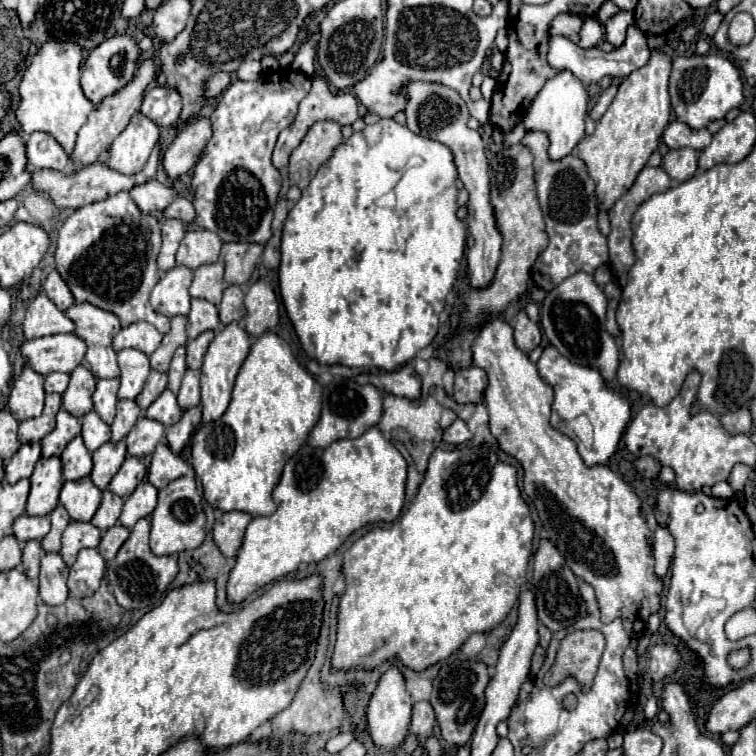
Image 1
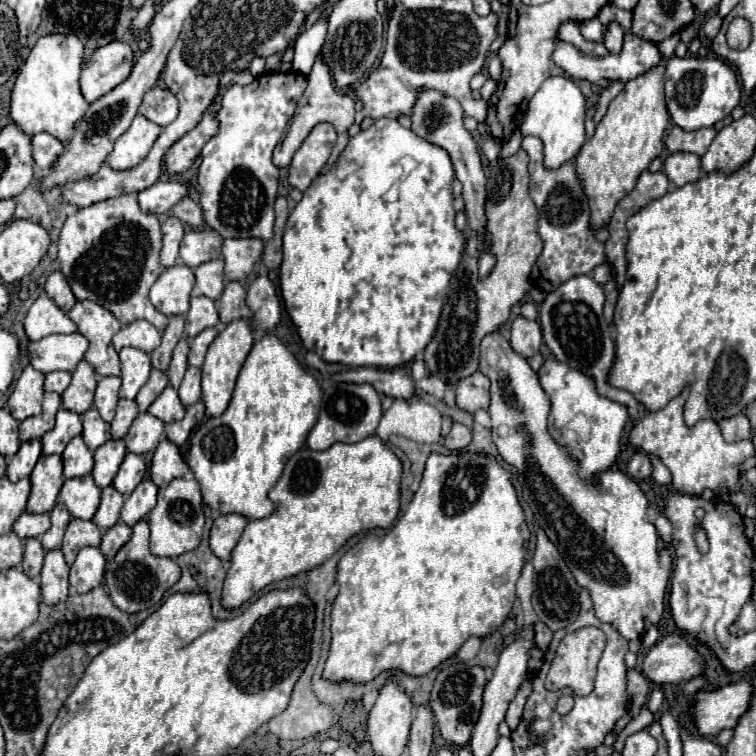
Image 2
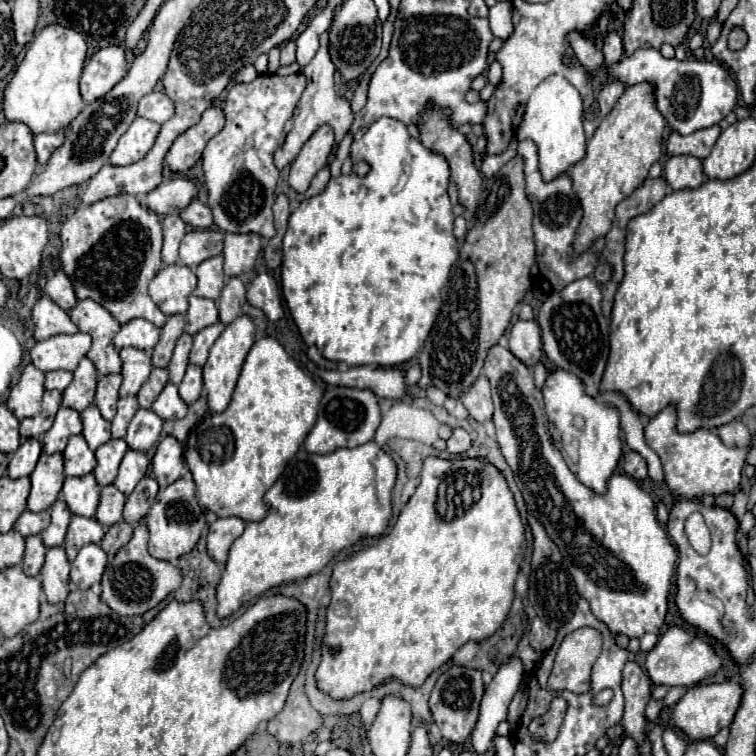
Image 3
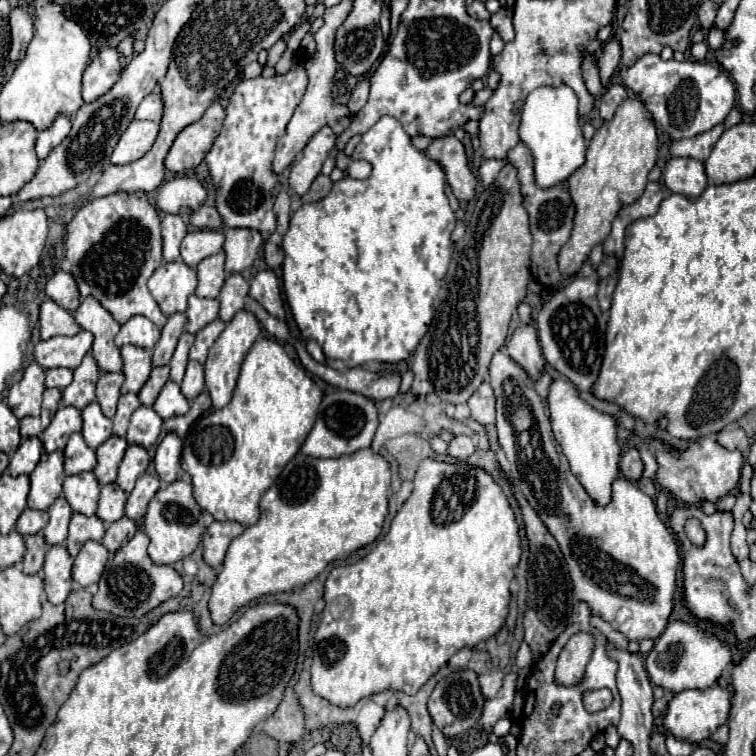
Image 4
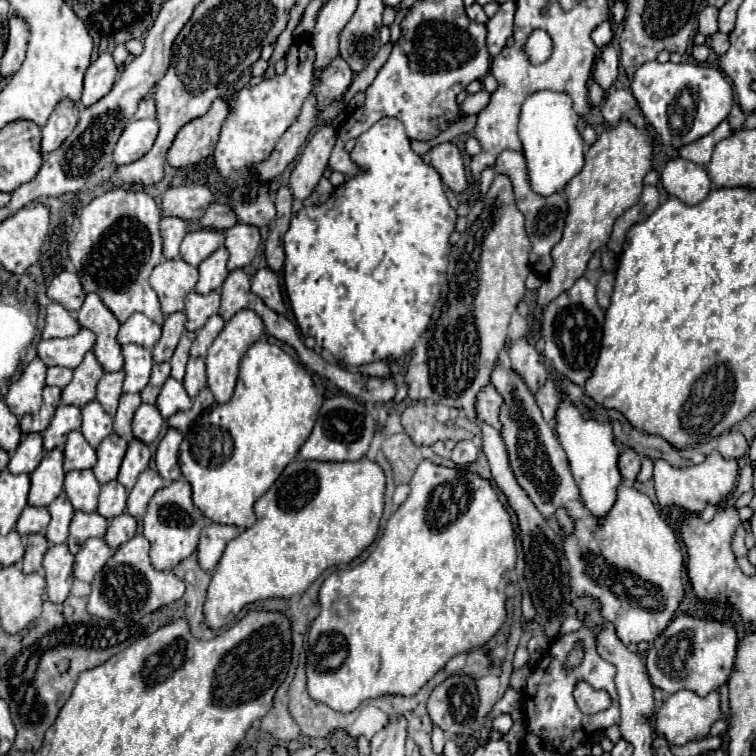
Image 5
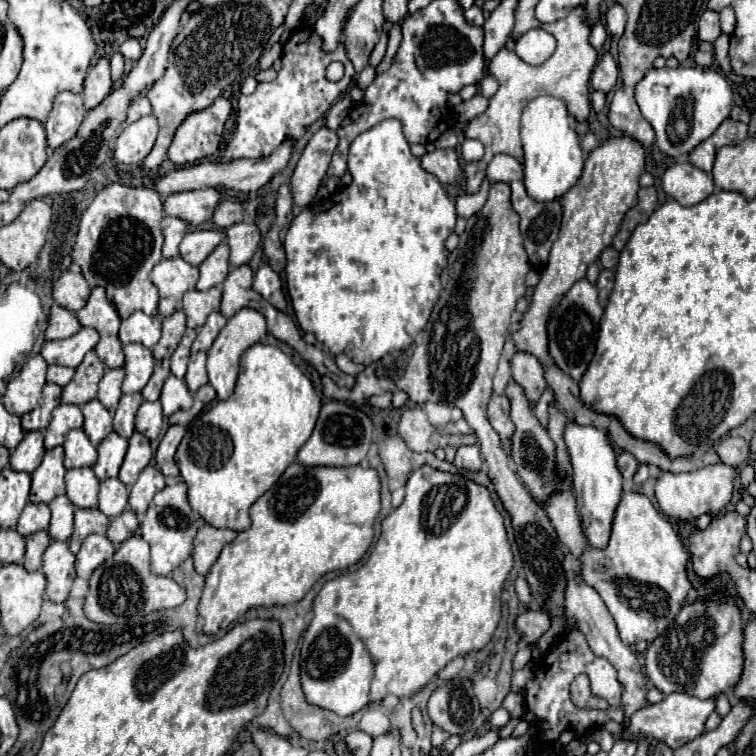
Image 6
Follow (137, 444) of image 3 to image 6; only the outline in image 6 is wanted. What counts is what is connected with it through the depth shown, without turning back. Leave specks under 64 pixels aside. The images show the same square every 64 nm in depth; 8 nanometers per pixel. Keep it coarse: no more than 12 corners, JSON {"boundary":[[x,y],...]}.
{"boundary":[[142,402],[136,430],[156,440],[164,416],[158,402]]}

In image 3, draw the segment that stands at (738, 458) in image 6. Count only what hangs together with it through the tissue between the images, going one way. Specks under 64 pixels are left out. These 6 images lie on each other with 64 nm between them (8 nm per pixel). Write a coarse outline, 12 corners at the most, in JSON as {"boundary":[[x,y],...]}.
{"boundary":[[742,420],[718,428],[728,446],[750,446],[752,436]]}

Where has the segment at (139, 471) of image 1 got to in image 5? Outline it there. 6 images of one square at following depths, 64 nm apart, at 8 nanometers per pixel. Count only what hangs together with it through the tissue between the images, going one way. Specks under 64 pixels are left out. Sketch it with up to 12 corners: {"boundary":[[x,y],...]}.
{"boundary":[[140,440],[128,442],[118,482],[130,492],[148,468],[150,450]]}

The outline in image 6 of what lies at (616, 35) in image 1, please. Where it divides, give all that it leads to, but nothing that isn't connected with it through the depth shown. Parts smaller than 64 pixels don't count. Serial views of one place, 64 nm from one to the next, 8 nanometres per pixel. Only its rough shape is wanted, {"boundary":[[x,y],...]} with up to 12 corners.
{"boundary":[[610,52],[598,60],[592,88],[610,92],[618,78],[618,64]]}

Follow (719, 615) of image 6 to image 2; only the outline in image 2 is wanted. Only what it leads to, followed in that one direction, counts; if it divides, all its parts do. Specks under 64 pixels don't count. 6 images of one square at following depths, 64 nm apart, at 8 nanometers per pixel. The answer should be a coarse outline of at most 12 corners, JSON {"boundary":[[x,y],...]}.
{"boundary":[[684,636],[650,648],[642,672],[654,684],[700,676],[702,658]]}

